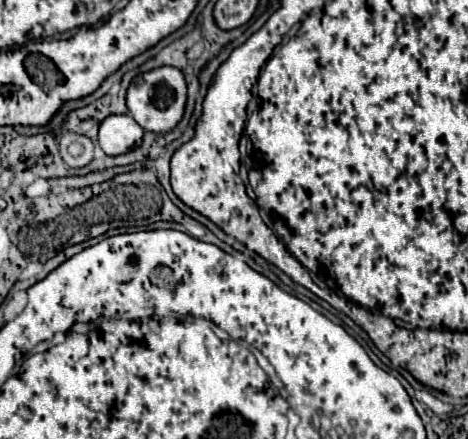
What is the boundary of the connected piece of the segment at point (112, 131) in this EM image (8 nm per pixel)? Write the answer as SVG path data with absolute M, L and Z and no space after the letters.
M108 115L100 123L98 145L106 155L122 155L142 143L144 129L130 115Z

